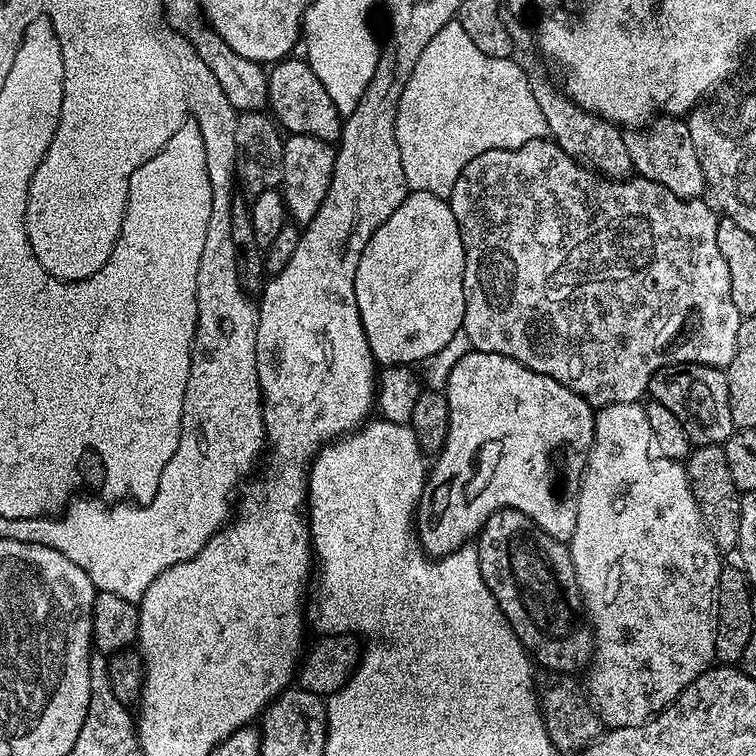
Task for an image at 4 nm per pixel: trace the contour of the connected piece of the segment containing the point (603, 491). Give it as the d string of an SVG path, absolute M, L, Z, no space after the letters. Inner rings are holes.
M622 402L599 409L594 416L594 438L592 448L588 451L588 465L584 467L584 475L580 481L580 493L576 496L576 513L578 522L574 526L574 534L570 541L570 551L576 581L580 594L584 597L584 606L594 633L594 655L587 669L586 691L593 708L601 721L609 729L633 728L645 724L653 716L657 716L663 708L679 698L701 674L716 660L716 587L722 567L722 553L712 537L708 535L702 514L698 510L698 502L692 493L685 465L679 460L666 458L654 438L654 430L650 430L650 422L644 413L644 404Z

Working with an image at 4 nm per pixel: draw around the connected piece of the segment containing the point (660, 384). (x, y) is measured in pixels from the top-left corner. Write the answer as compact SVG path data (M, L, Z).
M669 364L666 368L659 368L650 378L647 395L662 402L662 406L682 422L689 445L723 446L732 437L734 425L730 414L727 371L708 364Z

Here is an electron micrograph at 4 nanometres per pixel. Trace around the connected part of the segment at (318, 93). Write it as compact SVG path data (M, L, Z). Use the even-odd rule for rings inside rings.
M285 58L271 65L268 72L267 107L271 115L285 133L294 136L306 134L329 142L339 141L342 115L338 107L334 106L333 99L326 94L325 87L314 74L308 61L304 58L292 59Z

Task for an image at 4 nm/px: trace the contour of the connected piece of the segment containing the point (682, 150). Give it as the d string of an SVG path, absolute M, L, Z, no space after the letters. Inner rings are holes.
M661 115L647 126L629 131L624 141L635 175L658 182L658 186L666 186L670 194L683 200L695 200L705 195L706 173L698 162L694 142L690 142L690 130L683 119Z

